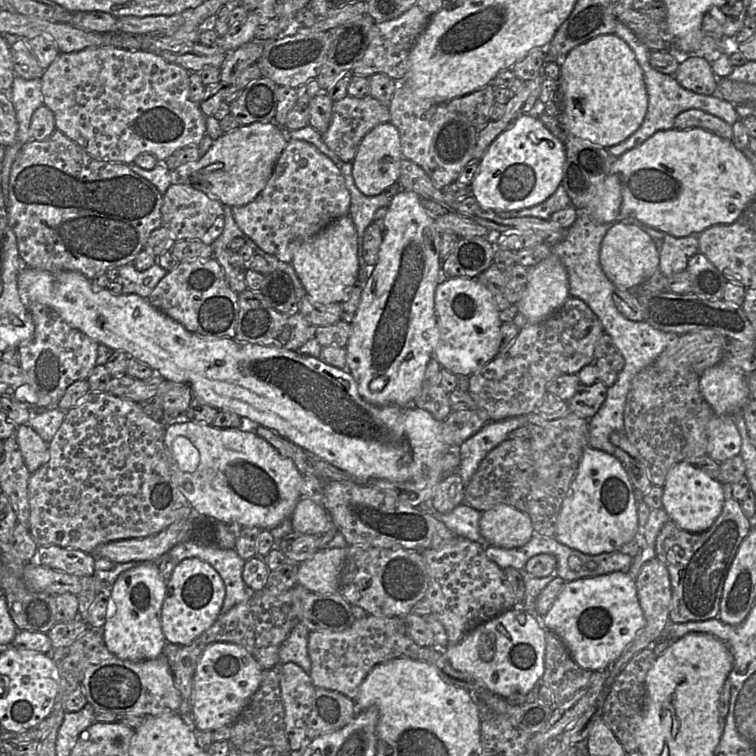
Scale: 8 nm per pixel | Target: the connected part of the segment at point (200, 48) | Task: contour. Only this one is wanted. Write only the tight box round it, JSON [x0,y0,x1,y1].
[145,43,226,73]

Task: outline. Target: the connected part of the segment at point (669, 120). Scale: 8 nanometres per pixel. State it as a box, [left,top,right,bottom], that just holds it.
[604,19,740,157]

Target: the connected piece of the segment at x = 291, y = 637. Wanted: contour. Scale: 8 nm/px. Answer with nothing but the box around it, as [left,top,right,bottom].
[279,623,311,675]

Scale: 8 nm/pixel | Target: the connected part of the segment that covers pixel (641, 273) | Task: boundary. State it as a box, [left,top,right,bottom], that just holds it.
[600,224,659,289]

